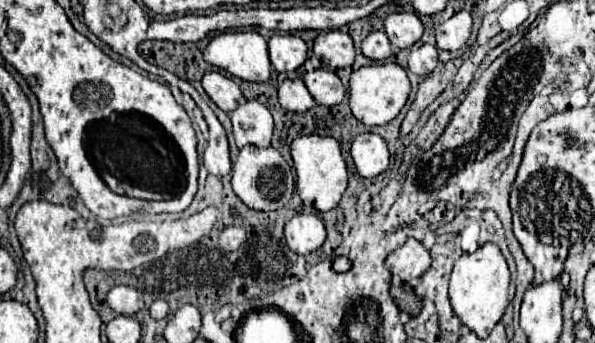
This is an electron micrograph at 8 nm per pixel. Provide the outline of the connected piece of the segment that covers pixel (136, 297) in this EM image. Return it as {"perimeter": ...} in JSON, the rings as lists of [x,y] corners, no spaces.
{"perimeter":[[[114,286],[108,292],[108,304],[116,314],[132,316],[144,308],[144,298],[142,292],[132,286]]]}

